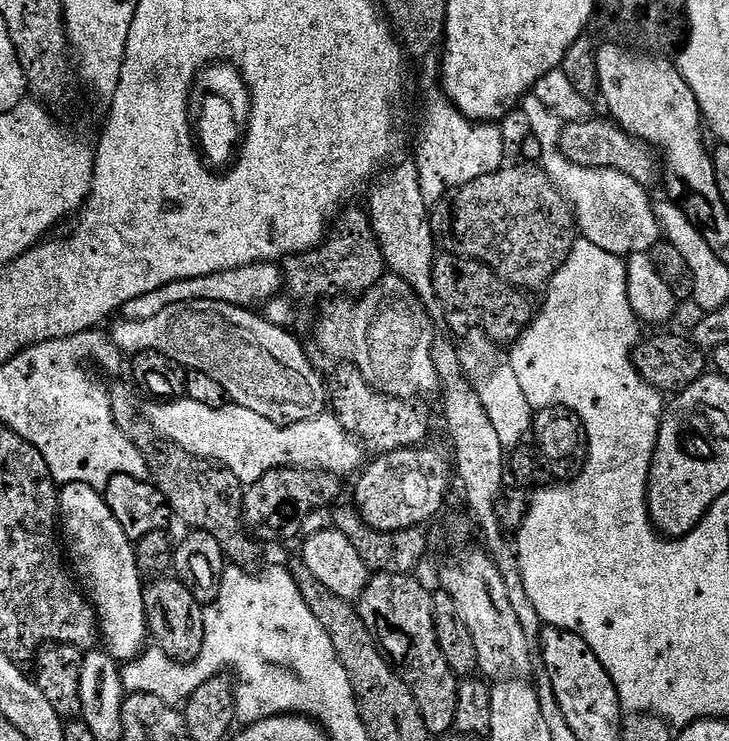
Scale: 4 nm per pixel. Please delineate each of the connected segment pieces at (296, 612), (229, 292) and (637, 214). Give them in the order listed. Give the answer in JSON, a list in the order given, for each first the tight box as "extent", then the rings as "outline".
[{"extent":[120,566,348,725],"outline":[[[235,566],[225,567],[218,598],[203,607],[203,642],[200,651],[191,660],[176,662],[155,644],[149,645],[139,656],[120,668],[120,681],[125,693],[150,694],[153,699],[176,708],[184,705],[206,680],[227,670],[234,681],[235,719],[241,725],[256,724],[277,714],[307,715],[309,720],[317,721],[319,716],[315,709],[320,699],[318,686],[322,690],[327,689],[330,682],[348,680],[348,675],[337,661],[336,651],[326,630],[322,630],[318,618],[314,618],[310,606],[306,606],[306,600],[302,598],[291,571],[287,567],[263,568],[245,570]]]},{"extent":[122,262,280,320],"outline":[[[272,262],[263,264],[248,264],[245,268],[231,268],[225,272],[215,272],[202,278],[190,278],[170,282],[161,288],[152,287],[150,294],[142,294],[142,298],[134,298],[126,302],[122,310],[125,320],[145,320],[154,318],[166,310],[166,306],[174,306],[178,302],[190,302],[191,300],[209,300],[210,302],[226,302],[227,304],[239,304],[241,306],[263,305],[273,299],[280,288],[280,272],[277,265]]]},{"extent":[568,169,658,258],"outline":[[[614,169],[580,172],[576,180],[580,180],[580,184],[568,184],[568,192],[572,192],[569,205],[574,213],[575,227],[576,224],[580,227],[579,235],[583,239],[608,251],[615,258],[627,258],[634,252],[648,252],[651,249],[658,228],[641,185]]]}]

